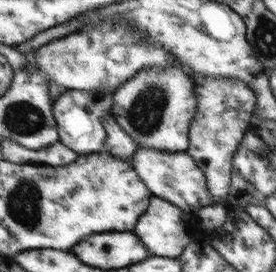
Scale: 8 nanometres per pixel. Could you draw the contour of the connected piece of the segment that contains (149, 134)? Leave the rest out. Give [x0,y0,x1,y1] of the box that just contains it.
[109,67,197,152]

